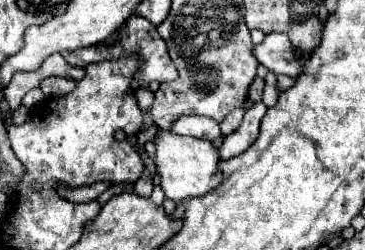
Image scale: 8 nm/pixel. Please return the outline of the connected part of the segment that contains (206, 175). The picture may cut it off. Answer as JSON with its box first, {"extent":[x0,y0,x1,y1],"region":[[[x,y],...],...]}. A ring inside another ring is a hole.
{"extent":[153,132,221,202],"region":[[[157,132],[153,138],[155,144],[155,166],[159,176],[159,186],[165,192],[165,198],[173,202],[181,202],[185,198],[205,196],[211,188],[221,182],[221,174],[217,174],[217,148],[209,140],[199,140],[193,136],[179,136],[171,132]]]}

